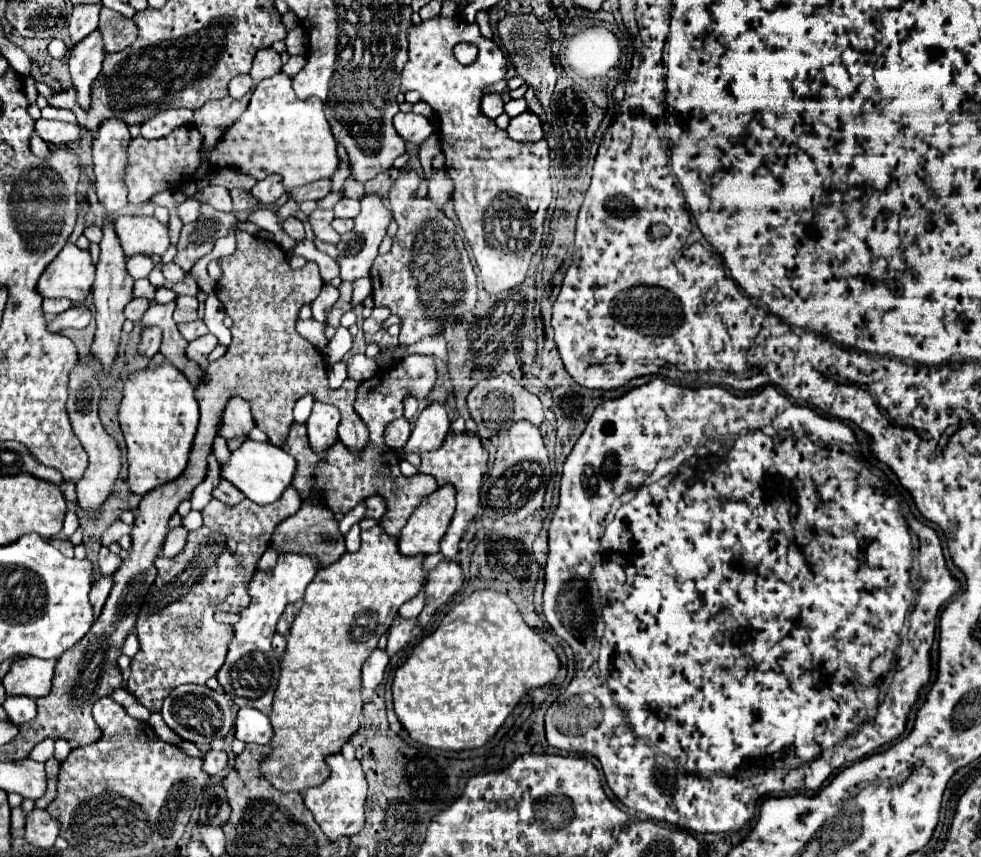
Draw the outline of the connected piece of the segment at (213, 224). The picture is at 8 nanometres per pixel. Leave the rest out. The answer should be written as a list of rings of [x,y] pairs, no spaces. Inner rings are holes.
[[[201,205],[201,209],[203,209],[201,219],[197,223],[183,225],[181,237],[177,243],[177,255],[173,261],[185,273],[191,271],[191,267],[213,249],[213,245],[219,237],[225,237],[231,231],[231,227],[239,223],[237,217],[235,219],[231,217],[231,221],[229,221],[227,215],[217,213],[211,207]]]

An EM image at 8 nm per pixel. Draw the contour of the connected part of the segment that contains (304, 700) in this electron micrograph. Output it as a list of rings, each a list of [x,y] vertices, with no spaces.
[[[373,527],[361,533],[361,549],[357,553],[345,553],[329,567],[321,567],[315,579],[309,583],[303,607],[295,615],[287,631],[287,647],[281,655],[281,675],[273,697],[273,711],[269,715],[273,727],[271,753],[261,761],[261,775],[273,783],[281,793],[299,791],[321,785],[329,777],[325,757],[339,753],[341,747],[357,733],[363,711],[361,699],[361,665],[377,647],[379,637],[393,623],[399,607],[413,599],[423,581],[425,557],[405,557],[397,549],[397,539],[389,539],[381,527]]]

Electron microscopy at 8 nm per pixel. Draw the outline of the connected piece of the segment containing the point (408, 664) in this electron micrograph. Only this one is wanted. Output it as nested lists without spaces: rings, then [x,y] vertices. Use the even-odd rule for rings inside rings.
[[[475,591],[455,605],[441,621],[435,633],[427,635],[395,671],[393,709],[409,737],[433,749],[461,751],[485,745],[507,715],[531,689],[543,687],[559,673],[559,657],[553,647],[523,621],[517,605],[497,591]]]

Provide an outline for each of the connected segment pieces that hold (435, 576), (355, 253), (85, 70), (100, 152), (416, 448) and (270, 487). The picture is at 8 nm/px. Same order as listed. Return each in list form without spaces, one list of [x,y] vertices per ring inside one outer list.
[[[439,561],[439,565],[427,573],[425,585],[425,607],[419,615],[421,625],[427,625],[431,615],[447,603],[463,585],[463,571],[457,561]]]
[[[365,195],[361,199],[361,213],[355,217],[355,227],[349,233],[341,235],[341,239],[337,243],[337,251],[339,251],[337,263],[339,263],[339,269],[341,269],[341,273],[339,273],[341,281],[353,283],[359,277],[369,277],[373,261],[379,255],[379,245],[381,245],[381,241],[387,233],[389,221],[391,221],[391,213],[385,209],[385,203],[381,201],[381,197]]]
[[[97,31],[71,49],[69,69],[71,69],[73,89],[77,91],[77,103],[85,111],[91,105],[91,85],[101,73],[103,57],[105,51],[101,51],[101,35],[97,35]]]
[[[105,119],[99,125],[99,129],[93,133],[93,171],[95,171],[97,197],[109,215],[115,215],[119,209],[127,205],[127,191],[125,191],[125,183],[121,183],[121,175],[125,173],[129,141],[131,141],[129,127],[121,119]]]
[[[443,403],[427,405],[419,415],[407,445],[401,449],[401,455],[433,451],[433,449],[441,447],[447,437],[449,425],[451,425],[451,421],[449,421],[449,415],[447,415],[447,409]]]
[[[245,439],[243,445],[237,451],[233,451],[231,457],[221,465],[221,479],[235,485],[247,499],[267,505],[279,499],[285,487],[291,485],[293,471],[295,471],[295,459],[289,453],[281,451],[281,447],[269,441],[257,443],[253,439]]]

